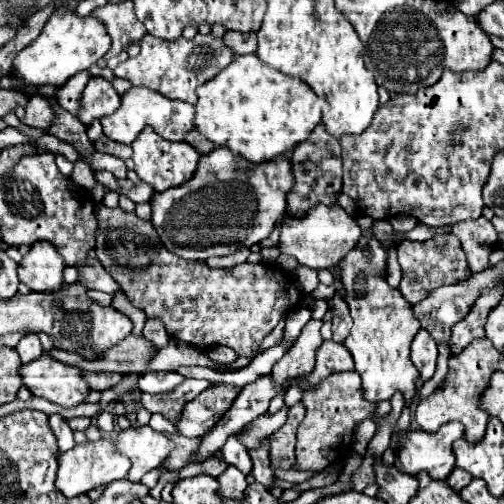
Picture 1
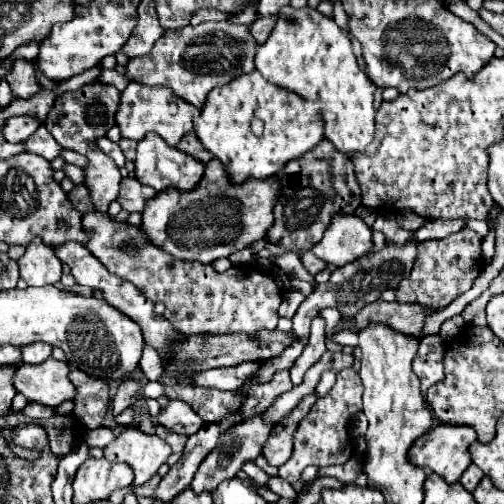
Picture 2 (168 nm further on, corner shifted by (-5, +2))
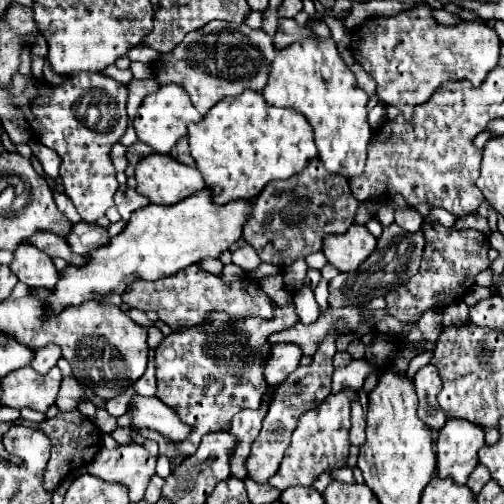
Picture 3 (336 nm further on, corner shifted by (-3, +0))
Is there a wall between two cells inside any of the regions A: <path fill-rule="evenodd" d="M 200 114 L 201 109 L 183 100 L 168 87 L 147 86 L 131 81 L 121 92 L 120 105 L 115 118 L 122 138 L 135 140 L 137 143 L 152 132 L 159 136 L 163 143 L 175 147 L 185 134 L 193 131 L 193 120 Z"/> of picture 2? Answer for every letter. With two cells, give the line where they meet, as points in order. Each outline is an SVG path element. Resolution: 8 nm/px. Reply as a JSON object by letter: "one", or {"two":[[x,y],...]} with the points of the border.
{"A":"one"}

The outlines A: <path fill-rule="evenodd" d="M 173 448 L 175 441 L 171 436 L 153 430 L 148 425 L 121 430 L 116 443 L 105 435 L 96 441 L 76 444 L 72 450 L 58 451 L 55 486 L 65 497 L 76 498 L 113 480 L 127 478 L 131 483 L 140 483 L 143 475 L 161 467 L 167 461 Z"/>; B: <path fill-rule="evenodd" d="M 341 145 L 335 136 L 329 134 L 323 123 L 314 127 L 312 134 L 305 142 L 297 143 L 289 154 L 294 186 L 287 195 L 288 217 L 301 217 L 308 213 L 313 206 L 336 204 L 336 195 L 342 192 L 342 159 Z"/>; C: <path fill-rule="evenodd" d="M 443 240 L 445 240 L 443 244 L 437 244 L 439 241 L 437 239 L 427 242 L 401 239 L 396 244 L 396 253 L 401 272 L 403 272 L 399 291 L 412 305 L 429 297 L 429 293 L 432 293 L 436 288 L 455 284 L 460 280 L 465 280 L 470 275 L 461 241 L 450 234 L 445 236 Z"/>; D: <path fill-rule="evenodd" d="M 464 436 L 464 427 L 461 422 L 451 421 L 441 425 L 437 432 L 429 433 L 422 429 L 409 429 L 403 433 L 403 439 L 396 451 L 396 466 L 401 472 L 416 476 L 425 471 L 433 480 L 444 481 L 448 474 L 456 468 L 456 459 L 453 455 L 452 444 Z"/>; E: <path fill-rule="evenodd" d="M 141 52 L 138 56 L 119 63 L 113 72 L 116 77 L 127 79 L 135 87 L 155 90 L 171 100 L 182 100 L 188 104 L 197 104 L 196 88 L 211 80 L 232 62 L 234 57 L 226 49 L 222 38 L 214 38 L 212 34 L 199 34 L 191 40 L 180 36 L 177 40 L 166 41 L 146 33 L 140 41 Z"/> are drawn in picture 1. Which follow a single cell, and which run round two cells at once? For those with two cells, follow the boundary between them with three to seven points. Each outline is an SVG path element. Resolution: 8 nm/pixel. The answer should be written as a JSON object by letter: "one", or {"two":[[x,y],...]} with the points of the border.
{"A":{"two":[[116,443],[116,449],[130,462],[126,477]]},"B":"one","C":"one","D":"one","E":"one"}

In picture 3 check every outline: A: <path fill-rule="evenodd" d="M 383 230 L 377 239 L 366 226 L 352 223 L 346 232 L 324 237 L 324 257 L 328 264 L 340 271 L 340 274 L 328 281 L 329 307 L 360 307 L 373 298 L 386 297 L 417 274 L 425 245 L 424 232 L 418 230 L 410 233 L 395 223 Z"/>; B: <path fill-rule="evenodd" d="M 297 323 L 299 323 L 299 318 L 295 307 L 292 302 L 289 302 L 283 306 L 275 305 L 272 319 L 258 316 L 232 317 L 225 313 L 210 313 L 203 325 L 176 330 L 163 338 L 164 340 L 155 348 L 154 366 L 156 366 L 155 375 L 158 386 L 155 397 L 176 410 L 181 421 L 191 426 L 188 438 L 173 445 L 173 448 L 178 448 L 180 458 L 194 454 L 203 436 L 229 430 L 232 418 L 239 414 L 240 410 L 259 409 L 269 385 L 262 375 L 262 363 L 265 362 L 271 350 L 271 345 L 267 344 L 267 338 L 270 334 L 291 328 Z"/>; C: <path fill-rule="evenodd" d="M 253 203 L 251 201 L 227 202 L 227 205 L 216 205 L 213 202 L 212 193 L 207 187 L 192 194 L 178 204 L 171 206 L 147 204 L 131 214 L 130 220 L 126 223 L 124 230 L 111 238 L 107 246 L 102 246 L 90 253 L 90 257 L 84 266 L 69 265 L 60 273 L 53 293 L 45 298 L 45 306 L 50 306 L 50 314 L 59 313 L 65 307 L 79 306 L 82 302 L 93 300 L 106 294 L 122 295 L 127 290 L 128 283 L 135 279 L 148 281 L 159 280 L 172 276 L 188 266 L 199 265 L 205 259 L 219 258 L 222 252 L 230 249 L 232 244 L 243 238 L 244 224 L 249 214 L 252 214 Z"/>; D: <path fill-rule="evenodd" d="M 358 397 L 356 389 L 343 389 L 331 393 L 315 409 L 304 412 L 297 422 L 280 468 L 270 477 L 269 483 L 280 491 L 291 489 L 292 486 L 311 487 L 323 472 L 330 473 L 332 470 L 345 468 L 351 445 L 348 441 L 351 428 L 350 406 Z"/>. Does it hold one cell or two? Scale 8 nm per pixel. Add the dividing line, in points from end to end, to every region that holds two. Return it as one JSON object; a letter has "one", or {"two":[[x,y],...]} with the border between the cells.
{"A":{"two":[[377,239],[373,251],[360,267],[355,271],[340,273]]},"B":"one","C":"one","D":"one"}

